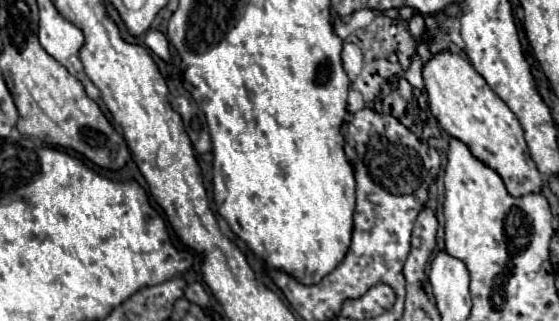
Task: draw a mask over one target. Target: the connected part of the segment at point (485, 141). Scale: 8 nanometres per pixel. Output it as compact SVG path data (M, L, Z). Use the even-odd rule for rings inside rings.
M451 51L431 55L423 65L423 83L429 99L431 115L439 121L443 131L469 145L471 153L493 167L515 197L541 191L543 181L527 151L523 129L513 111L489 89L485 79L471 67L471 63Z

